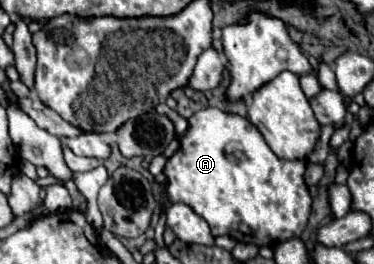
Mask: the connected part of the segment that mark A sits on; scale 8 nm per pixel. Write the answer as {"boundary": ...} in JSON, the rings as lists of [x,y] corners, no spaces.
{"boundary":[[[202,108],[188,118],[188,128],[180,140],[180,146],[164,166],[166,182],[162,186],[160,212],[168,212],[172,204],[184,202],[208,222],[214,238],[230,236],[238,242],[274,246],[300,236],[302,230],[306,228],[312,198],[308,194],[304,172],[306,158],[302,160],[278,158],[266,144],[264,136],[248,118],[224,112],[220,108]]]}

